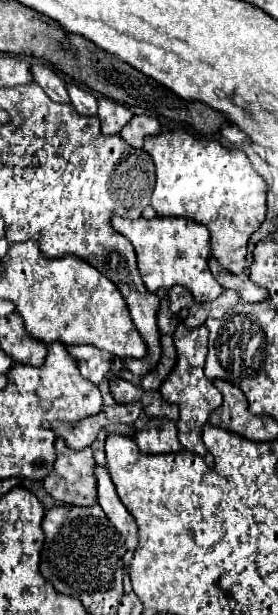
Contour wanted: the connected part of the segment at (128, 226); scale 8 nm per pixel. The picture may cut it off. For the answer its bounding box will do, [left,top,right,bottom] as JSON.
[112,215,224,303]

